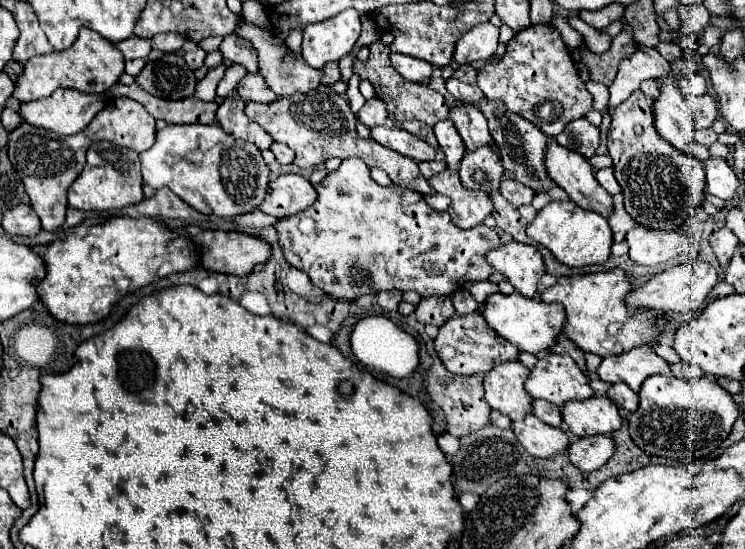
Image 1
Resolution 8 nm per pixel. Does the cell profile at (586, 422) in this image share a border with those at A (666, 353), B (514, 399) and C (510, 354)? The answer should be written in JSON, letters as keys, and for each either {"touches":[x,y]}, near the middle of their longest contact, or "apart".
{"A":"apart","B":"apart","C":"apart"}

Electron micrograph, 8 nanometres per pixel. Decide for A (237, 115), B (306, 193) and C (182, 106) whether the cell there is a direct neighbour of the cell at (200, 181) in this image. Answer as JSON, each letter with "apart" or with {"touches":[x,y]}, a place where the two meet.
{"A":{"touches":[237,138]},"B":{"touches":[265,195]},"C":{"touches":[191,123]}}

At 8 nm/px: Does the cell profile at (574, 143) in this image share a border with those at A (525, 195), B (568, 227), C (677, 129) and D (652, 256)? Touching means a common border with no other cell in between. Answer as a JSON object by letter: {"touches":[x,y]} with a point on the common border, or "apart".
{"A":"apart","B":"apart","C":"apart","D":"apart"}

